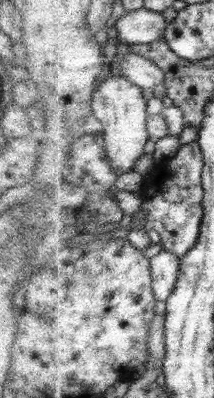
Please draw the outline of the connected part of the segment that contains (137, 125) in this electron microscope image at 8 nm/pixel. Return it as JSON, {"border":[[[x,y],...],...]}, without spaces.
{"border":[[[112,70],[94,96],[94,126],[100,128],[107,140],[107,152],[114,171],[120,176],[136,171],[137,162],[146,154],[146,146],[152,138],[149,131],[148,100],[144,98],[144,88]]]}

